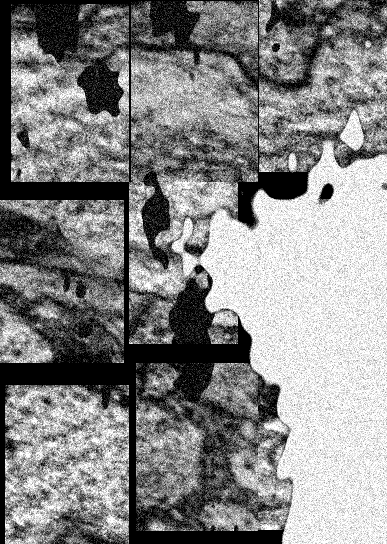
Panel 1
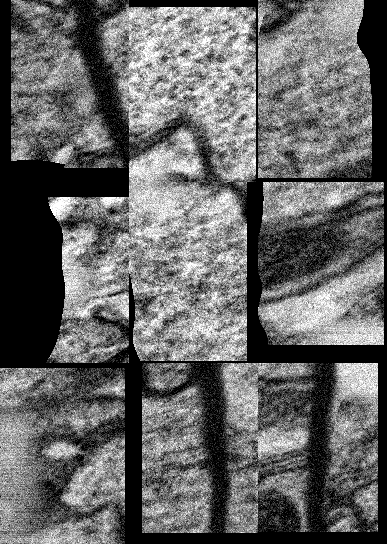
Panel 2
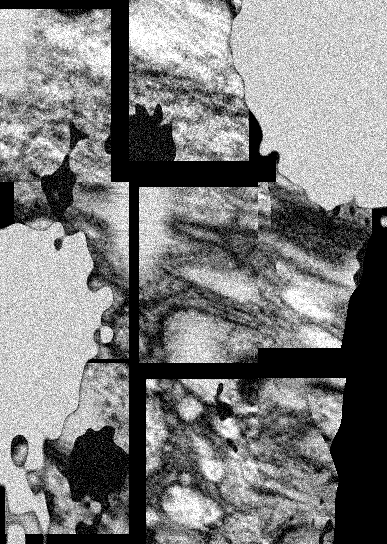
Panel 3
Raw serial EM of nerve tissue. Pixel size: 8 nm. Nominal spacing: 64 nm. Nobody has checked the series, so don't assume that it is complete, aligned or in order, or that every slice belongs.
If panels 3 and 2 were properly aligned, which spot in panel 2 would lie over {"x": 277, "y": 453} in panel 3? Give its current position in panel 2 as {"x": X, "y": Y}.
{"x": 127, "y": 250}

